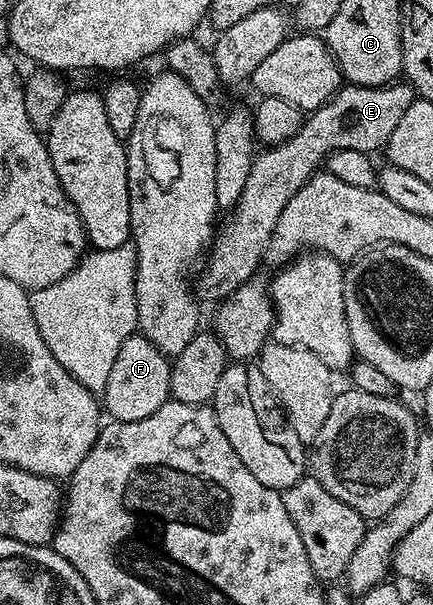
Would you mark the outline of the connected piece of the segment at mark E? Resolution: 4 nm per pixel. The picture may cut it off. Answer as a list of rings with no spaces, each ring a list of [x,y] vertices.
[[[404,80],[388,86],[342,85],[328,102],[302,121],[295,137],[270,145],[262,149],[265,150],[262,154],[260,151],[254,157],[243,192],[232,208],[233,219],[220,223],[207,250],[205,271],[204,266],[200,271],[201,290],[213,304],[229,298],[240,286],[254,279],[253,272],[260,264],[261,257],[266,257],[275,224],[279,222],[287,200],[291,200],[301,185],[313,177],[320,167],[317,165],[320,162],[322,165],[326,156],[343,148],[355,148],[355,152],[368,155],[372,155],[373,150],[380,151],[414,97],[413,87]]]

